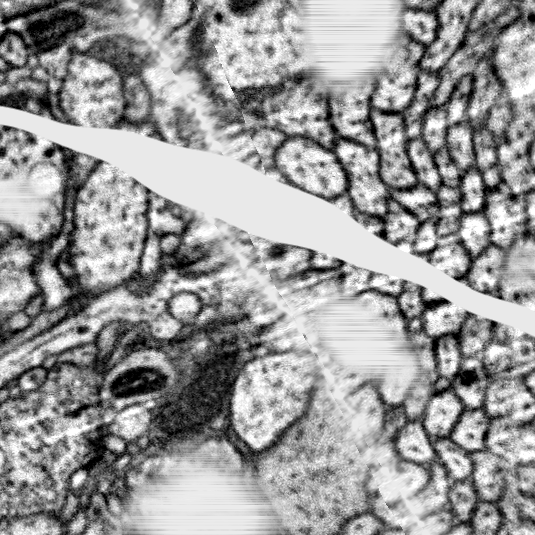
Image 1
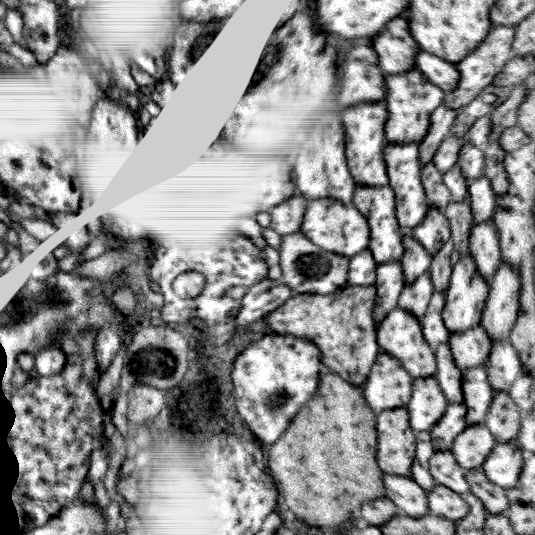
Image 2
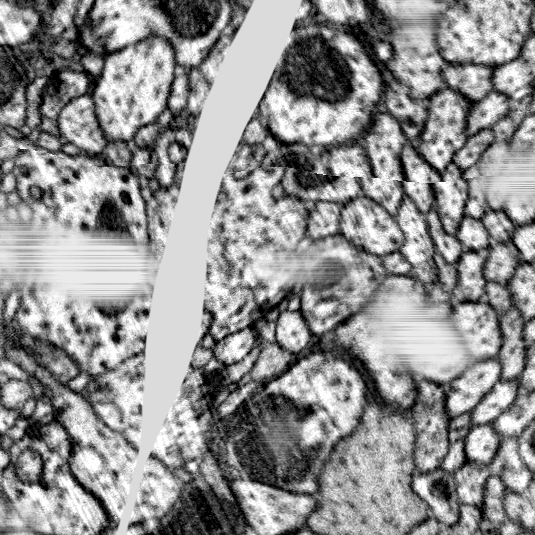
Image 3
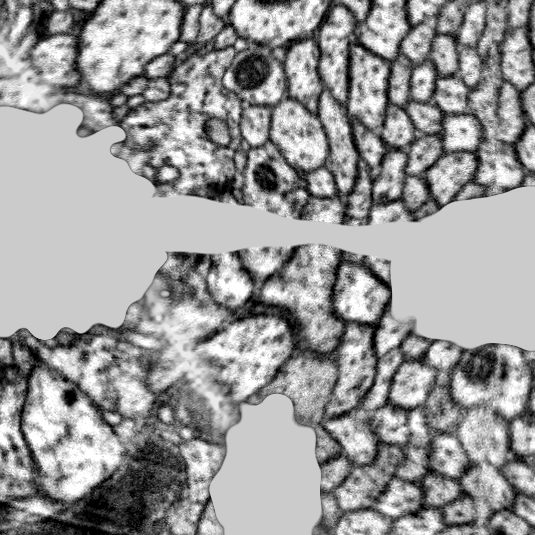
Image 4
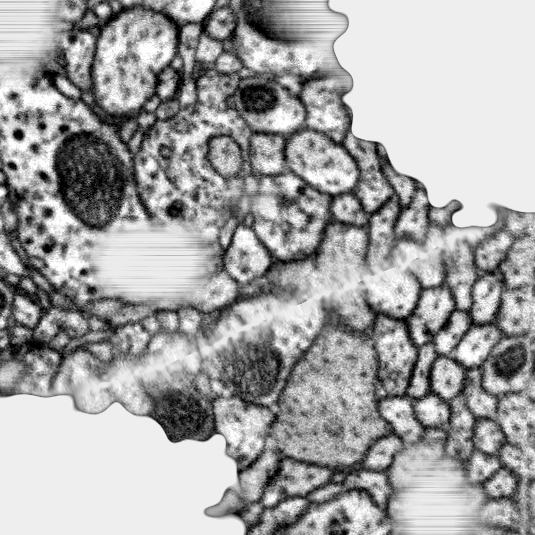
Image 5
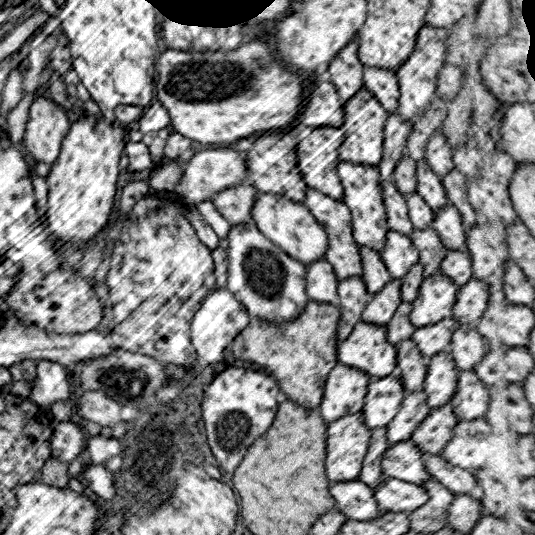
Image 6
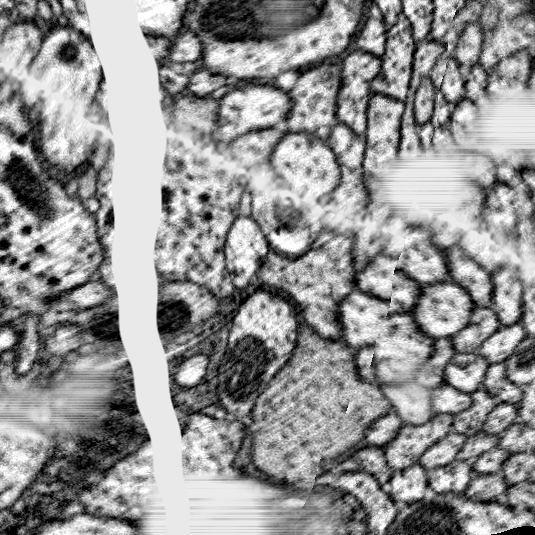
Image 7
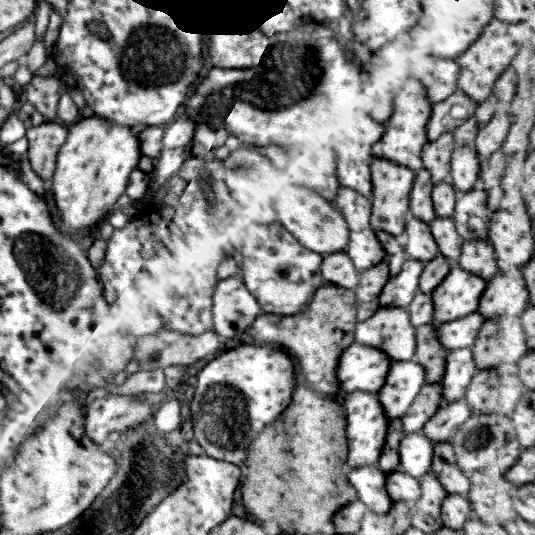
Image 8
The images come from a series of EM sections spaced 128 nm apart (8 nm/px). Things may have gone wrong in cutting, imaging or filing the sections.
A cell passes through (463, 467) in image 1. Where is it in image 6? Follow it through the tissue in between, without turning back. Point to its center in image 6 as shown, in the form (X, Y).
(462, 481)

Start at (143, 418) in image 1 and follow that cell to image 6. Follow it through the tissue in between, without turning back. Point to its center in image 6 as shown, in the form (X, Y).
(99, 409)

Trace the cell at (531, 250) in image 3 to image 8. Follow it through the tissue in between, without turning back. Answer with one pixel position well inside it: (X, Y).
(478, 257)

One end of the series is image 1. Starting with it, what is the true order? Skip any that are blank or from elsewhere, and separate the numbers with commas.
1, 2, 6, 7, 8, 5, 4, 3

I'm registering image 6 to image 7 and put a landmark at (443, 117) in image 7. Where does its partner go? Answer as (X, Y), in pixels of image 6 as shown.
(426, 210)

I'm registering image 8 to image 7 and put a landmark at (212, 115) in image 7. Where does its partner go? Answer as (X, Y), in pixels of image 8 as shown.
(211, 182)

